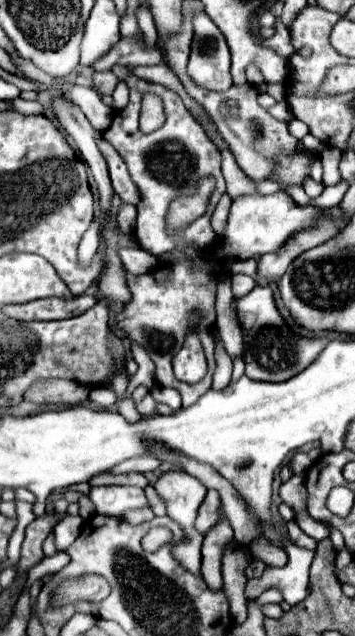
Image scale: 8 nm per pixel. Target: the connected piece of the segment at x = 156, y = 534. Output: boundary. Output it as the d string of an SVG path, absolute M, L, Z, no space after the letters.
M152 528L142 540L142 548L146 552L154 552L154 550L158 550L162 544L166 544L170 540L172 540L172 532L168 528Z

